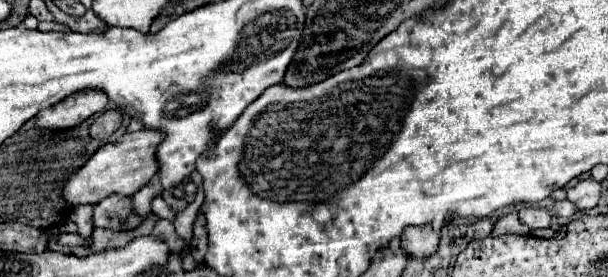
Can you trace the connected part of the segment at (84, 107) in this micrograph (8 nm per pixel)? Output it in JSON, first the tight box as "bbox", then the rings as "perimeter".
{"bbox":[34,90,108,128],"perimeter":[[[82,90],[64,98],[56,106],[42,110],[34,120],[40,128],[72,128],[82,124],[96,112],[102,112],[108,104],[106,94],[102,90]]]}

